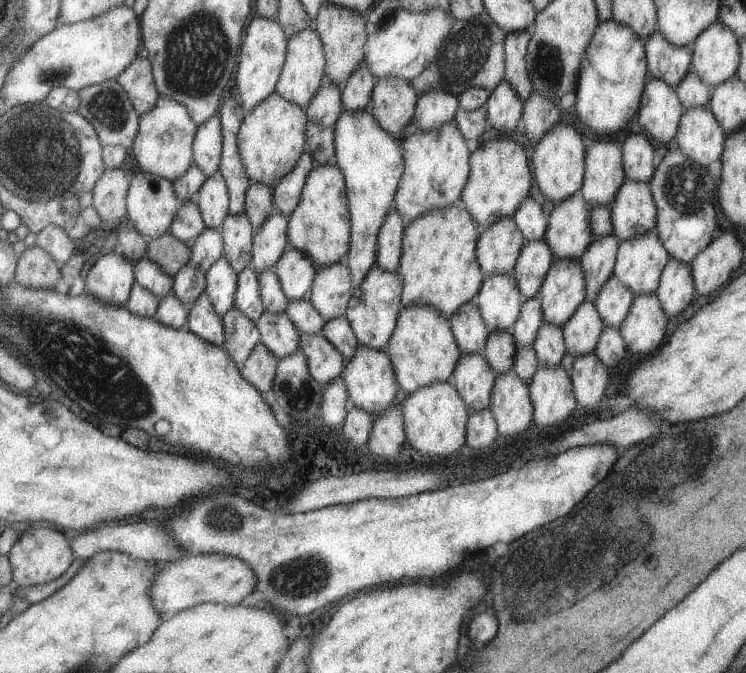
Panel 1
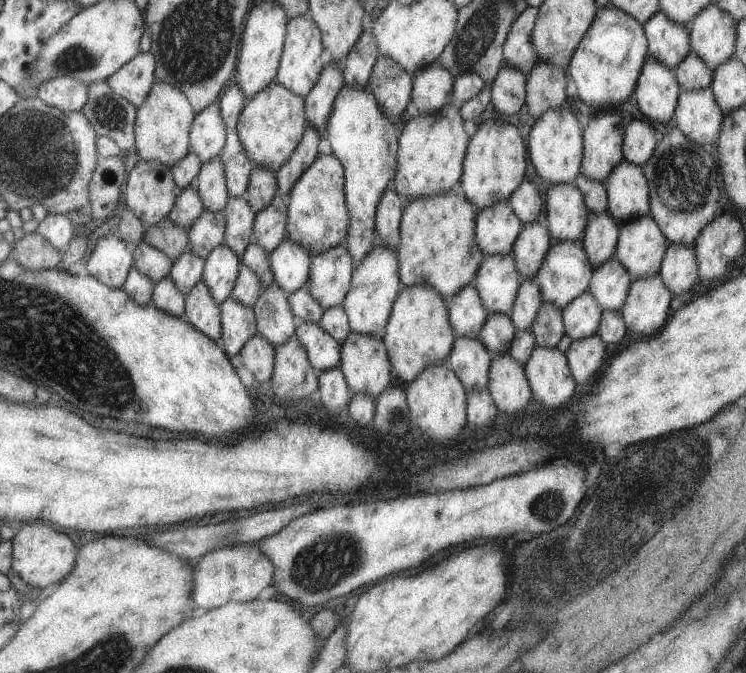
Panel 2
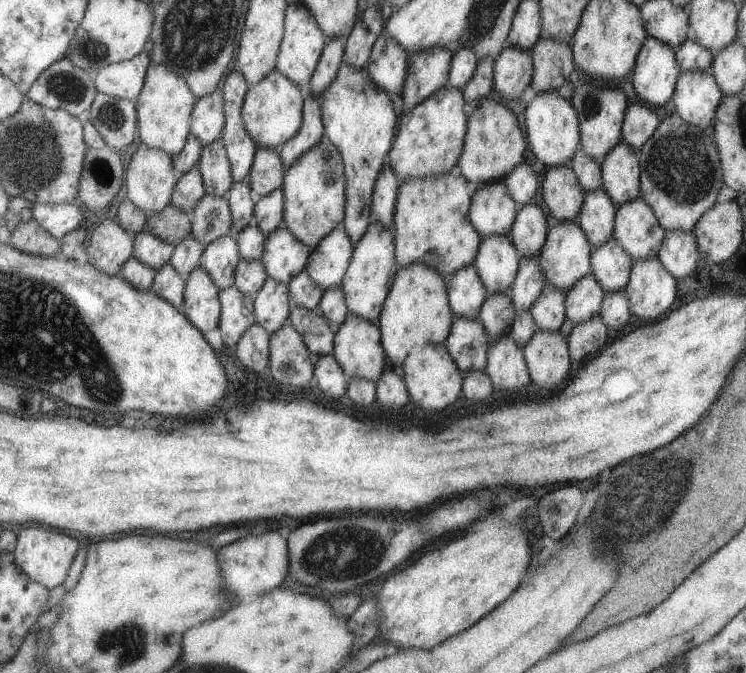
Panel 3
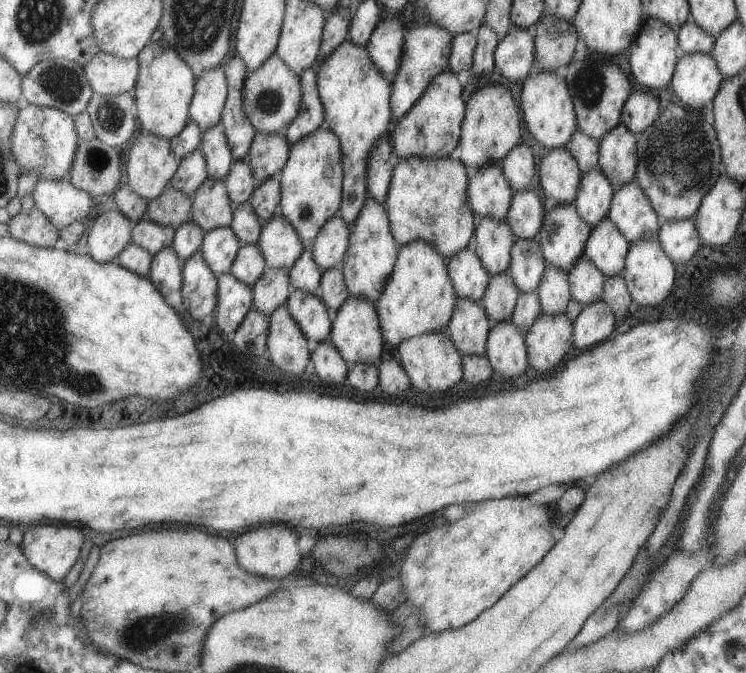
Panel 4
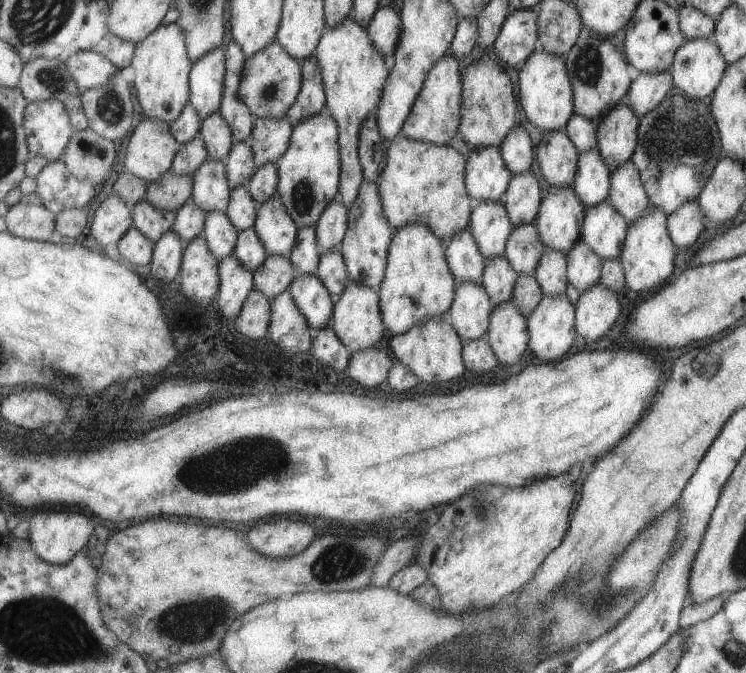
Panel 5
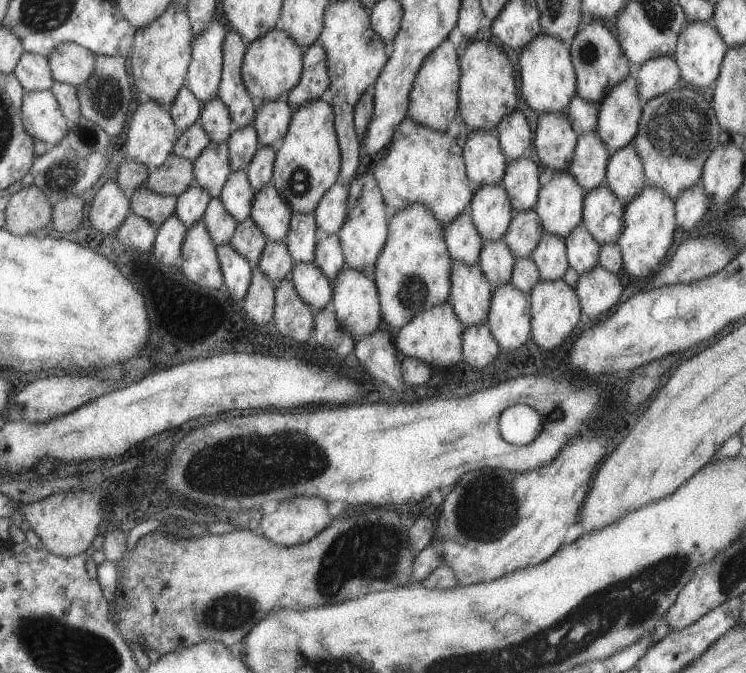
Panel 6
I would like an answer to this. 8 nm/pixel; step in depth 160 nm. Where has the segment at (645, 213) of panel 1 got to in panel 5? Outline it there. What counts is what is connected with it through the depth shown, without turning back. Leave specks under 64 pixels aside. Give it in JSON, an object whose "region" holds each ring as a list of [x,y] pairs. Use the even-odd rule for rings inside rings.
{"region":[[[624,101],[611,107],[596,125],[596,147],[613,170],[630,158],[637,142],[638,116]]]}

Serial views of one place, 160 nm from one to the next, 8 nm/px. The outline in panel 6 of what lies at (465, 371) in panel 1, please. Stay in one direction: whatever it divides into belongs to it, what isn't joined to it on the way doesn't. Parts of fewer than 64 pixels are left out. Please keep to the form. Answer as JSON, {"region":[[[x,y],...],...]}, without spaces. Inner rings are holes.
{"region":[[[452,261],[449,301],[463,328],[486,320],[492,289],[478,264]]]}

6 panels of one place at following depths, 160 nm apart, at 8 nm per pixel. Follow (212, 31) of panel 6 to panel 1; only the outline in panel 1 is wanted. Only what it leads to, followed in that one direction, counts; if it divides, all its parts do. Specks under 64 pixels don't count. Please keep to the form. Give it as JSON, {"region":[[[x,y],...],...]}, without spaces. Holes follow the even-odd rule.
{"region":[[[211,116],[196,127],[192,142],[192,162],[208,177],[218,169],[222,149],[219,116]]]}

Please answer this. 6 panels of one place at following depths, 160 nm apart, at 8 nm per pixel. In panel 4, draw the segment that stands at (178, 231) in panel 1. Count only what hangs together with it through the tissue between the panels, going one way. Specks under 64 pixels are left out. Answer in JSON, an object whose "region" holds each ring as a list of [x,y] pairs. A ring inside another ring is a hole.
{"region":[[[194,148],[178,161],[177,168],[169,179],[169,186],[192,198],[194,190],[207,176],[204,154],[200,148]]]}

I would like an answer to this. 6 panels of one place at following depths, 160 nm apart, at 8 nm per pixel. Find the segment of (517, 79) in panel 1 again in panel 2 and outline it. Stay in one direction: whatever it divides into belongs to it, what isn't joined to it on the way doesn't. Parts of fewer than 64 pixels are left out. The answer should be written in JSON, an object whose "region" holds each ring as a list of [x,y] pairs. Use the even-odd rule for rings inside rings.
{"region":[[[525,5],[520,9],[506,34],[502,55],[507,65],[514,66],[525,76],[538,60],[531,33],[536,21],[538,7]]]}

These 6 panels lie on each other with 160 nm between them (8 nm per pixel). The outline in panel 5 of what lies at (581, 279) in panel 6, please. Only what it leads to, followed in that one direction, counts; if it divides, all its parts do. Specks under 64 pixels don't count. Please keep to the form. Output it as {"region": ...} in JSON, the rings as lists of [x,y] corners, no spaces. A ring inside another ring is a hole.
{"region":[[[593,283],[580,292],[574,304],[574,325],[581,343],[597,340],[603,336],[615,318],[619,316],[618,296],[604,284]]]}

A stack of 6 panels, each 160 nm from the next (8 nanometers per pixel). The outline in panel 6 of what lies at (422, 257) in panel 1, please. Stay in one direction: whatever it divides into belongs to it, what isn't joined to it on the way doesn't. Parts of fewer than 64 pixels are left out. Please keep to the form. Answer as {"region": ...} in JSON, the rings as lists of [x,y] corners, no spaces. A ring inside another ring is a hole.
{"region":[[[406,116],[395,127],[391,140],[379,152],[379,158],[372,175],[388,208],[389,219],[400,208],[418,202],[423,203],[445,227],[468,209],[475,186],[467,178],[462,148],[445,131],[433,130]]]}

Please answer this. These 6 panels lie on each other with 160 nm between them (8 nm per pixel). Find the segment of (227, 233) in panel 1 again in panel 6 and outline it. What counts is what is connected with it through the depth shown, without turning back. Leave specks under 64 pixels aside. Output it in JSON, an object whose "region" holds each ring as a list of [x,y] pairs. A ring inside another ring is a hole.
{"region":[[[251,122],[237,127],[227,137],[228,159],[232,170],[245,169],[253,154],[258,149],[258,138],[254,124]]]}

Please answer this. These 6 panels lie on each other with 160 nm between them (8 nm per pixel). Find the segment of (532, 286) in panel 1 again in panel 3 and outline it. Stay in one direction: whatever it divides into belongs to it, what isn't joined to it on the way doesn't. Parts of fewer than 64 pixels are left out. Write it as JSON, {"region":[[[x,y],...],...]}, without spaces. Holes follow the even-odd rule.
{"region":[[[523,203],[516,213],[509,230],[509,239],[521,257],[537,256],[545,242],[547,220],[541,208],[535,204]]]}

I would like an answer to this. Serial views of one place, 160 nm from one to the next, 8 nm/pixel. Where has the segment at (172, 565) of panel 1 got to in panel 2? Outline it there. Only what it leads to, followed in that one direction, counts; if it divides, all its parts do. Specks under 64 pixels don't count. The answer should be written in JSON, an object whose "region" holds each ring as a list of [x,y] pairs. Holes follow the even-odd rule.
{"region":[[[257,543],[233,545],[204,554],[193,562],[194,589],[190,608],[208,611],[223,606],[226,602],[247,602],[266,586],[273,584],[273,563],[262,553]]]}

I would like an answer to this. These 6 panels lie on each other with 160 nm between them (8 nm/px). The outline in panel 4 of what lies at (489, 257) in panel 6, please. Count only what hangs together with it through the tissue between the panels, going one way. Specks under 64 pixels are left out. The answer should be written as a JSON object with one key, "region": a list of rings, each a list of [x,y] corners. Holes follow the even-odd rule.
{"region":[[[506,271],[490,275],[479,302],[491,324],[510,320],[518,293],[518,288]]]}

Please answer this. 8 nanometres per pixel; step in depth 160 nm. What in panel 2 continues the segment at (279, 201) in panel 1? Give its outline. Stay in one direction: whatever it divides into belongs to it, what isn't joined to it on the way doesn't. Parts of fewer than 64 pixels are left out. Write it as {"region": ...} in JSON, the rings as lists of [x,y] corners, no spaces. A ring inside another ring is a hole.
{"region":[[[306,123],[302,137],[297,146],[289,153],[289,156],[280,164],[275,171],[276,183],[288,196],[289,189],[295,184],[296,178],[318,157],[317,144],[322,136],[316,128]]]}

